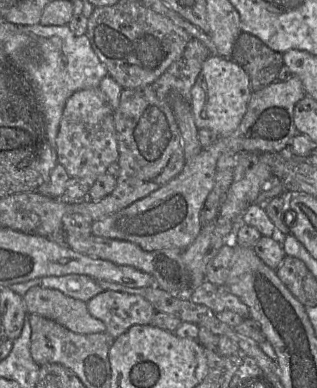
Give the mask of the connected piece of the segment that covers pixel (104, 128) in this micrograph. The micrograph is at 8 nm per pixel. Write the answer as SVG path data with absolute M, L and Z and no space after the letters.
M97 88L74 92L66 101L56 136L57 161L72 178L91 186L107 168L117 162L119 152L115 138L113 110L106 96Z

